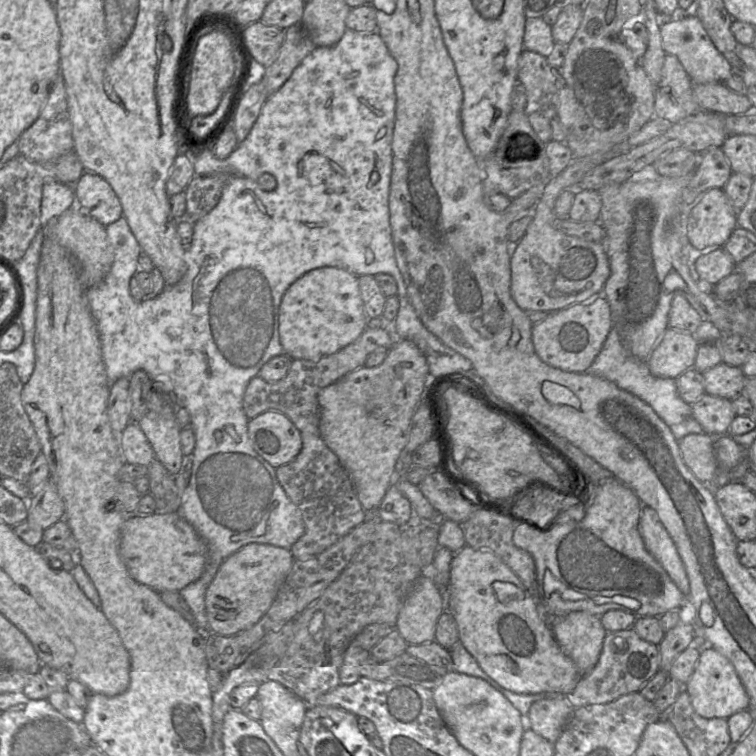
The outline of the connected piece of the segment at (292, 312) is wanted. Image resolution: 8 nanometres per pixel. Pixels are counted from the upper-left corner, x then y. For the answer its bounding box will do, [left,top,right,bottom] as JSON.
[279,267,367,361]

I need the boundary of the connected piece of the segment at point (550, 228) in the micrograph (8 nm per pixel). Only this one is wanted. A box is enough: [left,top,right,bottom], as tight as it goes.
[510,117,672,312]

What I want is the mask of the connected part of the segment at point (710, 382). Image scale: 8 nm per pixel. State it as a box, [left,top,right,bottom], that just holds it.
[702,363,746,400]

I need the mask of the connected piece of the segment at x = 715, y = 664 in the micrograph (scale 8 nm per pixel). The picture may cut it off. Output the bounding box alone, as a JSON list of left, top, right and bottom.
[683,646,750,719]

